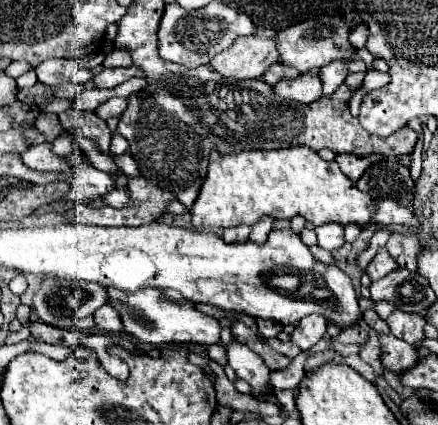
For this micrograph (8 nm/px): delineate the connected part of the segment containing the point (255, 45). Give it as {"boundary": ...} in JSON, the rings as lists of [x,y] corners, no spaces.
{"boundary":[[[238,38],[230,48],[222,50],[210,60],[212,70],[220,76],[236,80],[260,78],[274,62],[278,62],[278,50],[272,38]]]}

